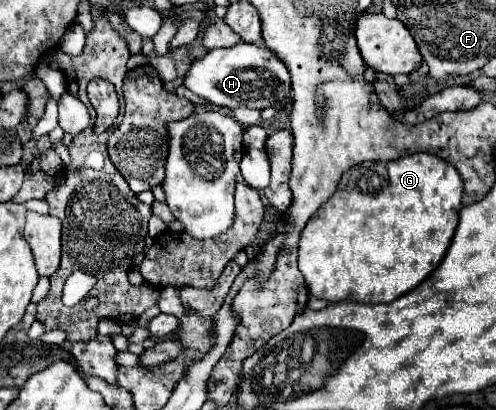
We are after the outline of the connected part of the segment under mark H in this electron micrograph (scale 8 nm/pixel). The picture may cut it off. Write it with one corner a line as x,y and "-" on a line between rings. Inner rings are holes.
235,44
231,48
209,50
203,58
193,60
183,78
183,86
207,102
223,108
257,108
263,110
291,96
291,78
285,64
269,50
257,44

